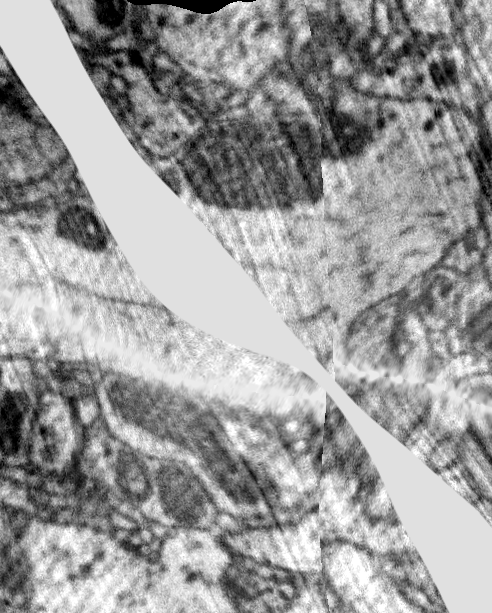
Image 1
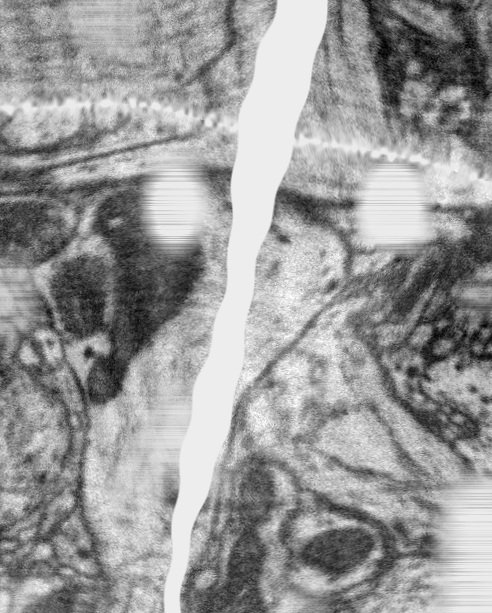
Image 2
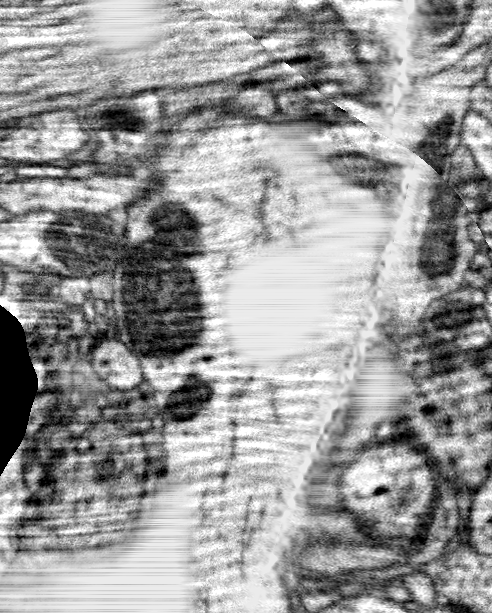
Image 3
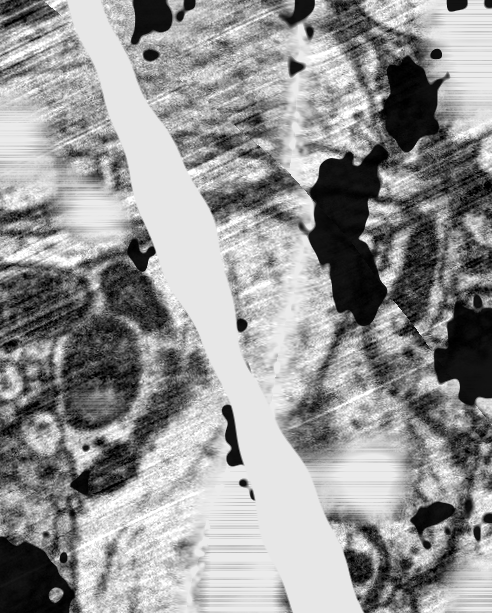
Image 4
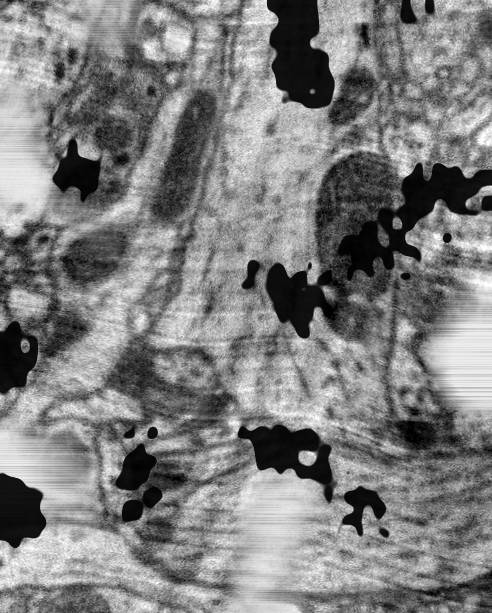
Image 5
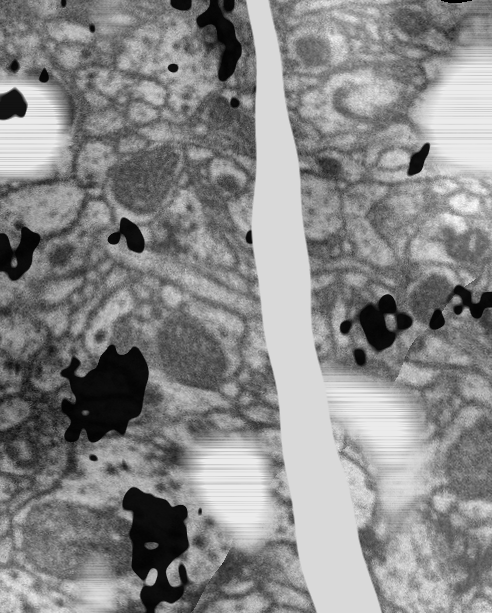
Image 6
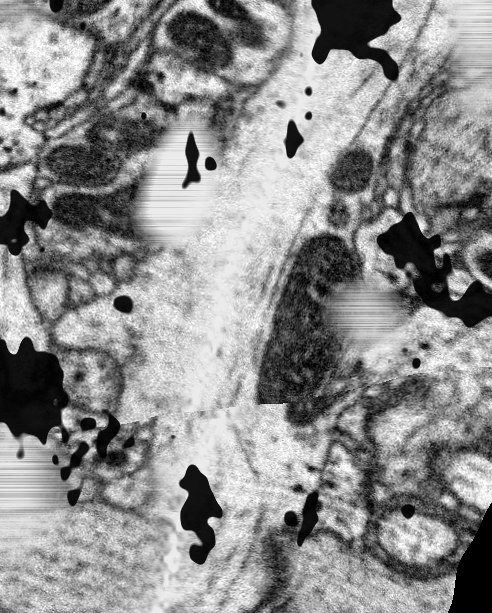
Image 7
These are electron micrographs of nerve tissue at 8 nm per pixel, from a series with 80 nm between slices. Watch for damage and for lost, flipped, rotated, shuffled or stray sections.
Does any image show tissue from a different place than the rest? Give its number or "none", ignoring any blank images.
6

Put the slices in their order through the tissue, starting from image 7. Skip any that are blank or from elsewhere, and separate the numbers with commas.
7, 1, 5, 3, 4, 2

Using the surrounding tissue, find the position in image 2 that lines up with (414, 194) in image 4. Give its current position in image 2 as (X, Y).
(439, 199)

